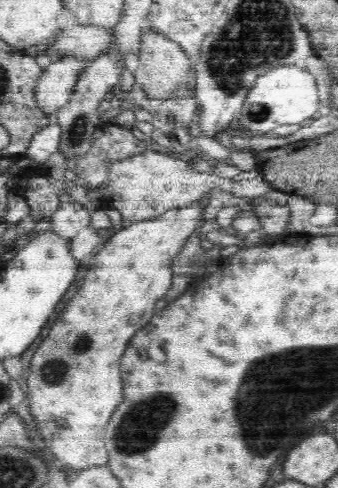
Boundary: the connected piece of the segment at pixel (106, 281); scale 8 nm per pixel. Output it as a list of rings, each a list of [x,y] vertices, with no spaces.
[[[189,203],[189,207],[181,206],[175,209],[169,209],[165,213],[159,214],[157,217],[151,218],[150,220],[143,220],[138,222],[133,222],[129,225],[123,225],[123,229],[115,234],[113,234],[105,243],[103,248],[95,255],[93,259],[93,265],[89,267],[85,277],[83,277],[83,283],[77,291],[77,295],[73,297],[67,303],[67,307],[61,311],[55,321],[55,325],[51,327],[51,331],[47,337],[45,337],[39,347],[33,353],[33,359],[31,359],[31,366],[29,367],[28,374],[26,375],[26,382],[28,385],[27,396],[29,398],[29,413],[32,415],[32,420],[35,421],[35,425],[39,430],[39,435],[43,438],[45,442],[45,450],[54,455],[59,461],[62,461],[66,467],[65,469],[75,469],[75,471],[83,471],[88,467],[93,467],[93,465],[105,465],[107,463],[107,451],[103,447],[103,431],[105,431],[105,425],[109,421],[109,417],[113,415],[115,407],[121,403],[123,399],[123,381],[121,381],[121,375],[119,375],[119,361],[121,361],[121,355],[123,351],[127,349],[127,343],[131,341],[131,337],[143,329],[151,315],[153,315],[153,309],[155,309],[155,301],[161,299],[169,287],[171,287],[171,259],[181,251],[183,243],[187,241],[189,233],[193,229],[197,229],[197,223],[201,221],[201,213],[203,213],[203,207],[197,205],[197,203]]]

